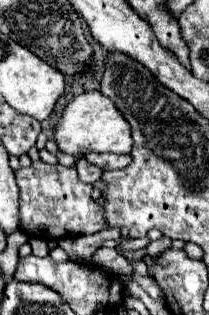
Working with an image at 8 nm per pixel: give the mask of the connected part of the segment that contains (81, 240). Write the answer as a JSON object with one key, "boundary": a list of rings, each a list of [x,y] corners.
{"boundary":[[[107,228],[105,232],[89,234],[89,236],[65,236],[57,240],[57,244],[67,252],[67,256],[75,262],[89,262],[91,254],[101,246],[103,240],[119,240],[121,228]]]}

